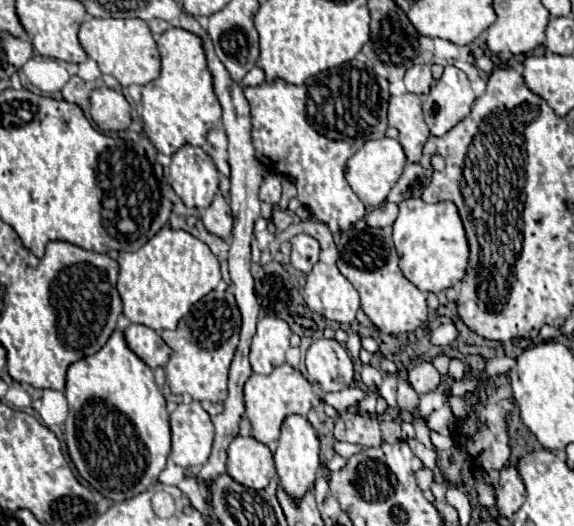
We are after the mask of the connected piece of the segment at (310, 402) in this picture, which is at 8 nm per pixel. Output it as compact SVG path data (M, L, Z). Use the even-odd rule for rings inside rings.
M284 363L270 375L252 373L244 385L244 403L246 403L246 417L252 423L252 437L268 445L270 441L276 441L280 437L280 425L284 417L290 413L306 415L318 403L318 393L314 385L298 369Z

